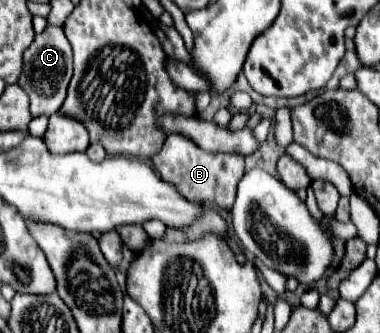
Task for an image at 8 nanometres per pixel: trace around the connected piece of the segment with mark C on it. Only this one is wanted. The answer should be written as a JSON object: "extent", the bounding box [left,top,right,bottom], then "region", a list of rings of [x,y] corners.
{"extent":[17,25,73,117],"region":[[[49,25],[43,33],[35,35],[33,43],[25,51],[23,71],[21,71],[21,77],[17,79],[17,85],[21,85],[21,89],[25,89],[27,95],[29,95],[33,117],[37,117],[41,113],[51,115],[51,113],[59,111],[59,107],[65,99],[65,91],[67,91],[69,81],[71,81],[71,75],[73,75],[71,45],[69,45],[69,41],[67,41],[61,27]]]}

